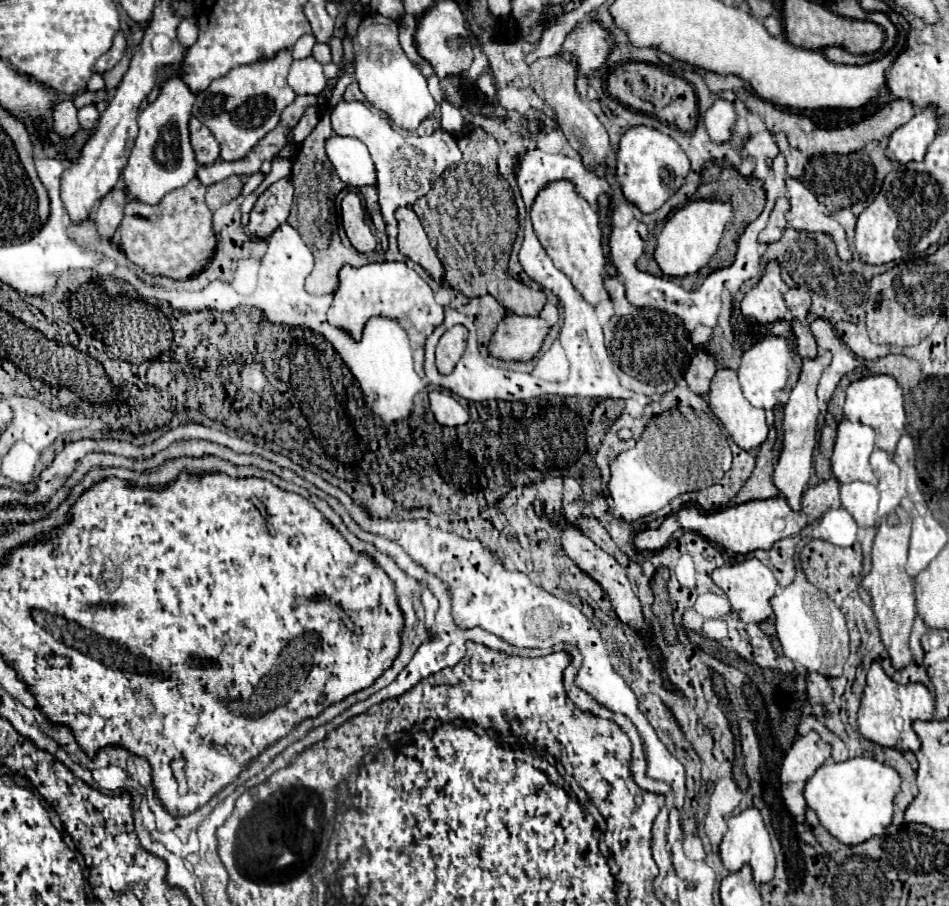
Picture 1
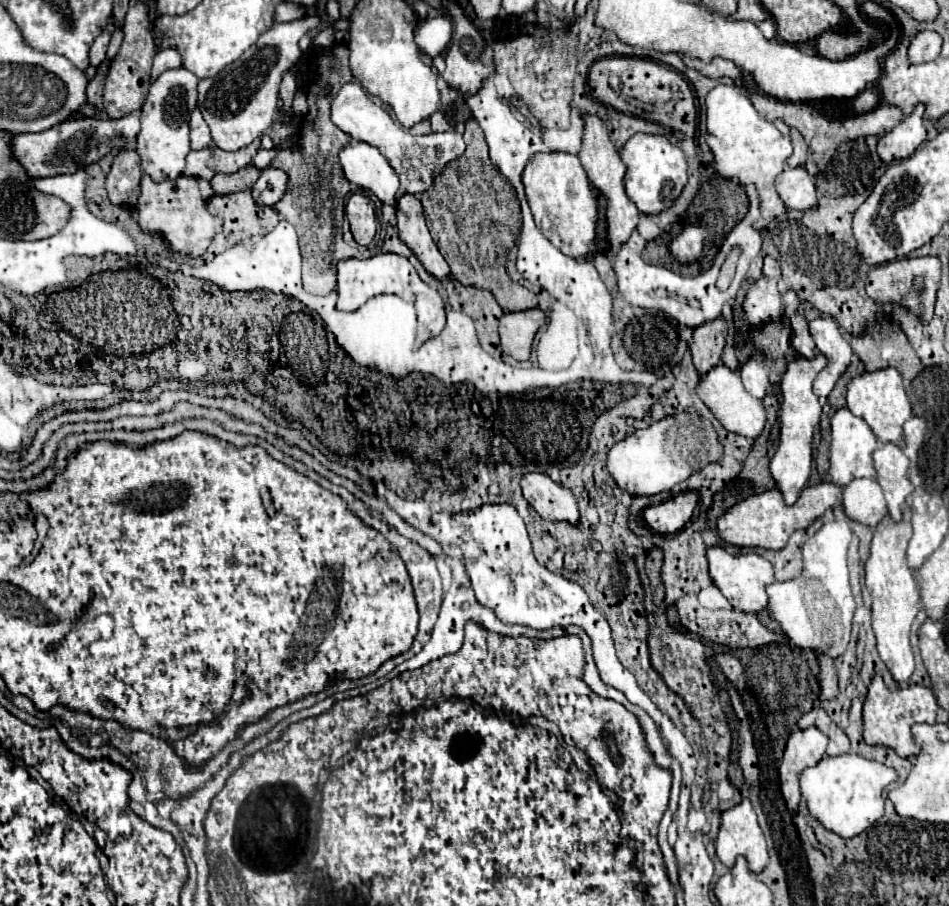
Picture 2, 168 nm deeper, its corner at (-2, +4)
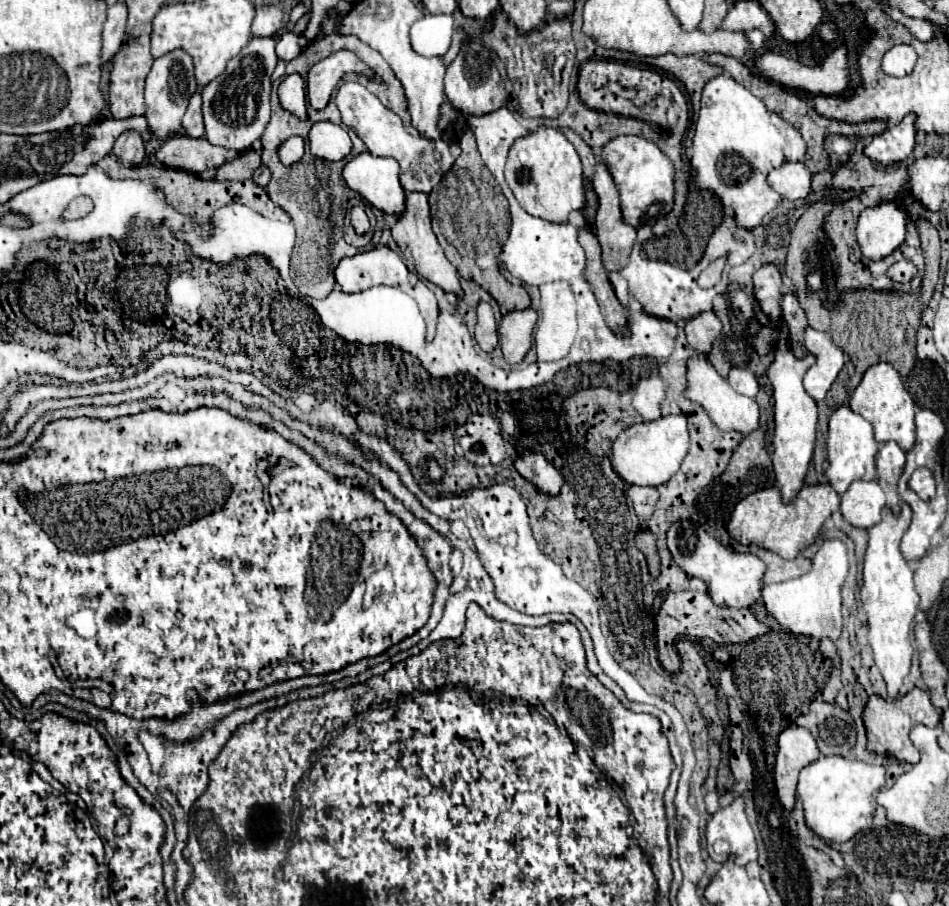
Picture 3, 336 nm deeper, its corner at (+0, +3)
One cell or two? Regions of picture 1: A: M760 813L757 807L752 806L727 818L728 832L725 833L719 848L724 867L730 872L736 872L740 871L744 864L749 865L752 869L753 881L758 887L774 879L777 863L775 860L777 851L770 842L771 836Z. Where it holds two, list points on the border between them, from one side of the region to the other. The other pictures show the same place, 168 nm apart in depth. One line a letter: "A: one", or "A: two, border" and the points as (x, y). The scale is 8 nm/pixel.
A: one

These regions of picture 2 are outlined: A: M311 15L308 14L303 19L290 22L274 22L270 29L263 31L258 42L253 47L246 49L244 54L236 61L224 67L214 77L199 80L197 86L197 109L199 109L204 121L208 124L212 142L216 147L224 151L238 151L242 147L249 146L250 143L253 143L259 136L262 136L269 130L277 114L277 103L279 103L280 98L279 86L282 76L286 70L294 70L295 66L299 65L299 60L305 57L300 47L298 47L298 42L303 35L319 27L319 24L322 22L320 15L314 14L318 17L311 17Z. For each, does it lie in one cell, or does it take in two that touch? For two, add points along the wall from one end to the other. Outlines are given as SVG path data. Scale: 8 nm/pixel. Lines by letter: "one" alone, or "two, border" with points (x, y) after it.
A: one

